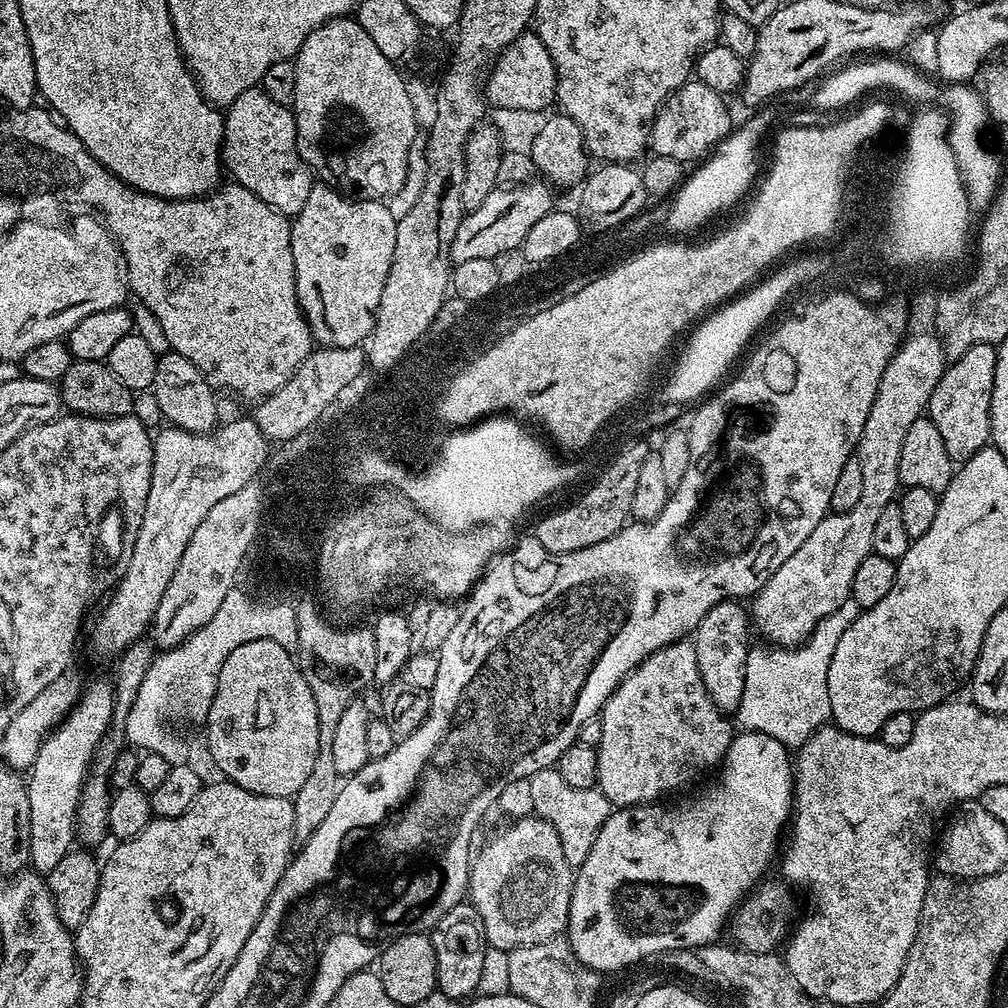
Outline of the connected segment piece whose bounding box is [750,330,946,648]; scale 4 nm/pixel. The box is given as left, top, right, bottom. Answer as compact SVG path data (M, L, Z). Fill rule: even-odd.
M920 330L917 336L909 335L904 345L896 353L887 357L888 365L882 374L882 382L878 382L878 394L874 394L874 406L870 406L870 414L866 418L866 426L862 430L862 438L858 445L858 459L862 466L862 498L858 498L858 506L849 512L829 514L810 530L810 538L774 570L772 577L756 593L750 604L750 624L760 636L765 636L769 645L778 648L795 648L804 643L808 635L826 618L826 614L834 614L838 606L852 595L854 573L862 563L862 558L873 555L874 526L882 510L897 499L898 489L901 487L898 474L898 458L902 458L902 438L906 438L906 430L914 426L916 420L925 415L930 394L934 394L934 386L942 378L946 367L944 347L940 344L940 337L928 330Z

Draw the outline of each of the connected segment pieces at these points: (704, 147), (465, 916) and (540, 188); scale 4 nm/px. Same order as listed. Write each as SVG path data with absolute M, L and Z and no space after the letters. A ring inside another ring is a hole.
M689 79L678 91L667 96L664 105L657 110L648 130L651 151L657 156L665 156L679 162L705 159L734 129L728 104L721 93L710 90L701 80Z
M470 902L454 906L452 910L446 910L446 914L442 914L430 935L436 955L438 991L457 1002L471 997L478 989L478 978L482 978L486 950L490 947L486 930L482 926L482 914L478 914L478 910Z
M539 182L517 183L515 186L497 186L490 194L490 198L486 198L486 202L482 202L482 206L478 206L478 210L465 214L462 222L458 226L458 232L454 234L454 242L449 246L452 255L453 265L462 262L470 262L474 258L486 258L487 260L496 260L504 256L507 252L512 252L521 247L526 238L526 234L530 234L530 226L534 226L534 222L538 222L538 218L546 218L546 214L553 211L552 204L553 189L547 183Z

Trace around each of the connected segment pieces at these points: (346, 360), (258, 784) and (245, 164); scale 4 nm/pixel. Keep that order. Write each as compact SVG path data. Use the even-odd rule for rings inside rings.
M317 347L296 368L296 373L274 394L265 396L255 405L254 419L269 441L290 442L295 436L303 436L308 427L335 402L340 391L352 384L366 368L366 352L363 347L325 348Z
M262 640L246 642L231 651L218 676L217 692L213 696L213 701L210 702L206 721L208 721L208 752L212 755L213 762L220 767L219 775L223 779L242 786L242 790L250 790L254 794L289 798L295 796L300 787L306 783L306 777L310 775L310 770L314 767L314 758L318 758L318 709L314 706L314 694L310 694L310 686L306 686L306 678L300 673L300 665L294 659L293 653L284 649L278 642Z
M259 87L247 88L245 92L233 103L229 104L223 113L224 118L224 143L222 145L222 164L233 181L242 186L246 186L246 190L250 190L250 194L254 194L262 202L266 202L266 206L270 206L274 210L278 210L284 216L295 218L302 210L302 206L306 206L306 198L310 198L310 190L314 183L313 173L310 171L304 159L298 154L298 146L296 145L296 119L292 116L292 110L289 105L274 102L274 98L270 98Z

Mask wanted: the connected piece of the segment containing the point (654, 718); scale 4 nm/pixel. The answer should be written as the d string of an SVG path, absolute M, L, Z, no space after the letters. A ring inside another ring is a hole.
M686 640L667 644L642 661L614 690L614 694L606 701L598 718L602 722L602 738L600 743L595 745L596 757L598 758L598 778L596 782L600 793L614 806L650 804L664 798L660 796L666 795L667 792L672 792L675 788L680 788L683 784L690 783L699 772L704 772L712 766L713 768L717 767L723 761L734 735L734 726L731 719L720 708L714 706L713 700L707 693L705 683L702 682L702 676L698 673L697 655L694 654L692 644Z

